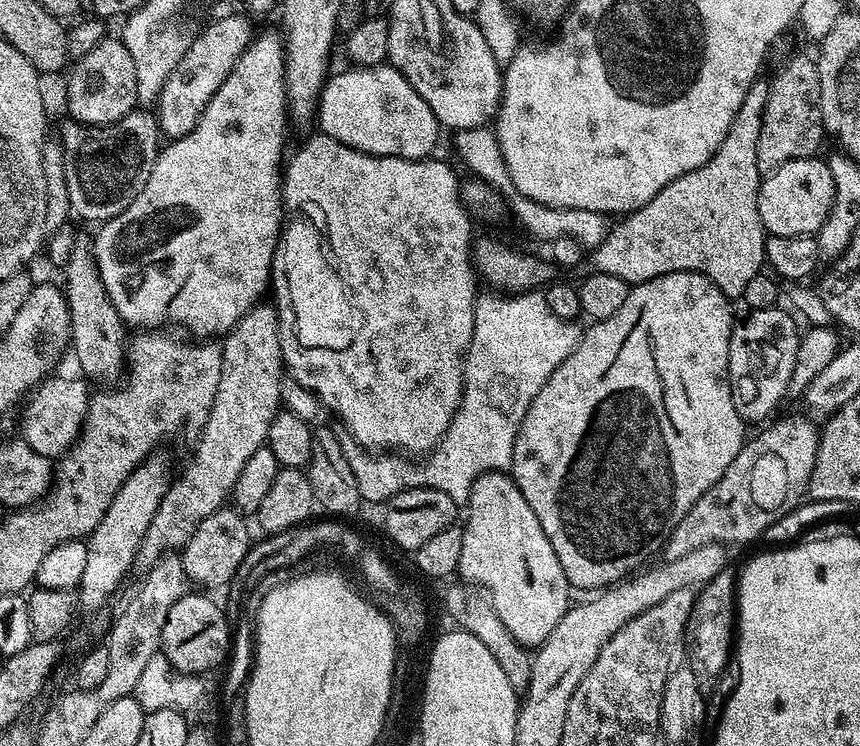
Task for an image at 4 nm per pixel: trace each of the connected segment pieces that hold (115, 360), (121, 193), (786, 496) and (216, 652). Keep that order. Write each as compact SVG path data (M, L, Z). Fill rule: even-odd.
M84 238L77 239L70 260L62 267L62 272L68 275L66 295L68 313L72 319L70 348L73 353L76 351L76 360L80 363L81 370L85 372L83 375L93 385L100 384L103 380L119 381L126 372L126 340L124 344L126 325L116 312L116 307L110 302L106 286L102 286L96 258L92 255L87 239L85 241Z
M133 110L121 120L100 127L91 127L82 123L68 122L58 133L58 139L64 149L64 169L66 170L66 186L70 190L70 206L73 213L84 220L103 222L122 214L134 198L146 186L150 178L150 170L154 170L156 157L162 147L162 133L157 125L156 117L151 111Z
M788 416L777 424L769 423L756 437L745 439L738 458L726 466L726 474L674 526L662 549L664 560L682 558L698 546L748 544L760 540L764 531L778 522L805 499L820 445L820 432L804 416Z
M186 594L170 606L170 614L166 614L166 626L162 626L162 638L160 646L164 657L168 659L177 672L182 672L186 676L199 677L199 672L208 672L211 668L216 668L225 663L230 656L230 620L225 615L225 609L215 604L208 596L192 596Z

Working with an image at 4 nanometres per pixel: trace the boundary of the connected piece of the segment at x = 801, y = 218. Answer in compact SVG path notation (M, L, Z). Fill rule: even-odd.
M820 158L791 160L786 166L767 173L758 190L758 214L769 236L811 236L820 231L834 202L834 178L827 163Z

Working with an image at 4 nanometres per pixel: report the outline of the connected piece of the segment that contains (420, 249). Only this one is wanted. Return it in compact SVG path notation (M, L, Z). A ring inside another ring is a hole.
M323 134L315 135L310 137L293 154L292 161L290 161L290 156L282 172L282 195L286 219L282 224L282 235L276 241L276 256L272 259L270 288L273 293L276 291L274 307L280 319L280 349L284 355L284 367L290 373L291 379L296 380L301 386L311 392L315 392L319 396L321 405L333 413L336 411L344 419L345 424L360 443L374 444L376 446L382 444L401 444L404 448L420 447L424 448L423 450L431 449L439 444L441 438L444 437L444 432L450 426L450 422L460 405L460 399L464 393L464 357L468 350L468 344L472 341L472 335L474 334L474 310L476 309L476 297L478 295L478 289L476 289L478 276L474 271L473 253L470 251L474 244L474 235L472 236L472 224L468 221L468 216L470 217L469 209L465 207L465 203L461 199L461 181L456 181L456 176L452 173L451 166L444 160L436 160L437 158L407 160L406 158L394 158L393 156L371 156L365 152L354 150L350 146L346 146L329 136Z

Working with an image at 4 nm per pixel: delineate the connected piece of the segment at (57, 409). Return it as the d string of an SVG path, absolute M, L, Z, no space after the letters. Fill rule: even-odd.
M49 375L40 381L31 393L28 417L24 420L22 439L38 454L60 458L76 443L80 429L88 417L90 401L89 385L83 379L67 380L64 376Z

